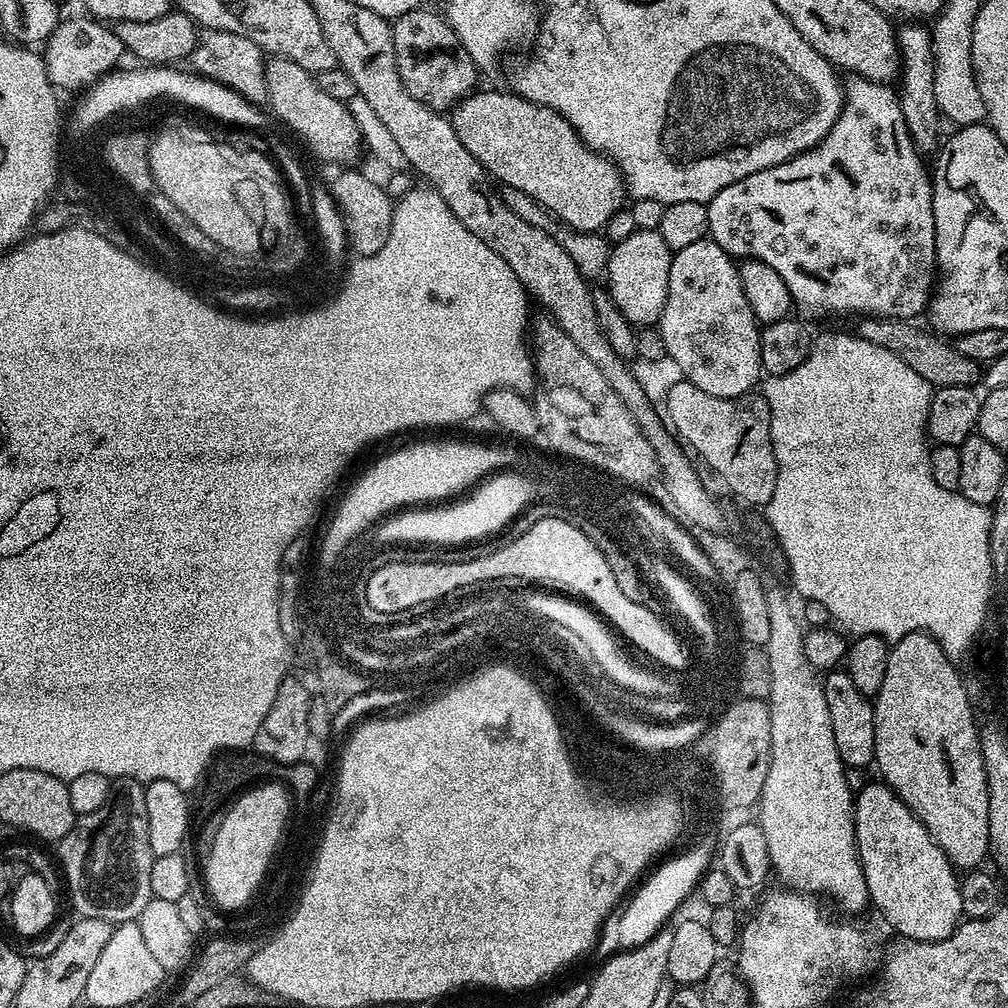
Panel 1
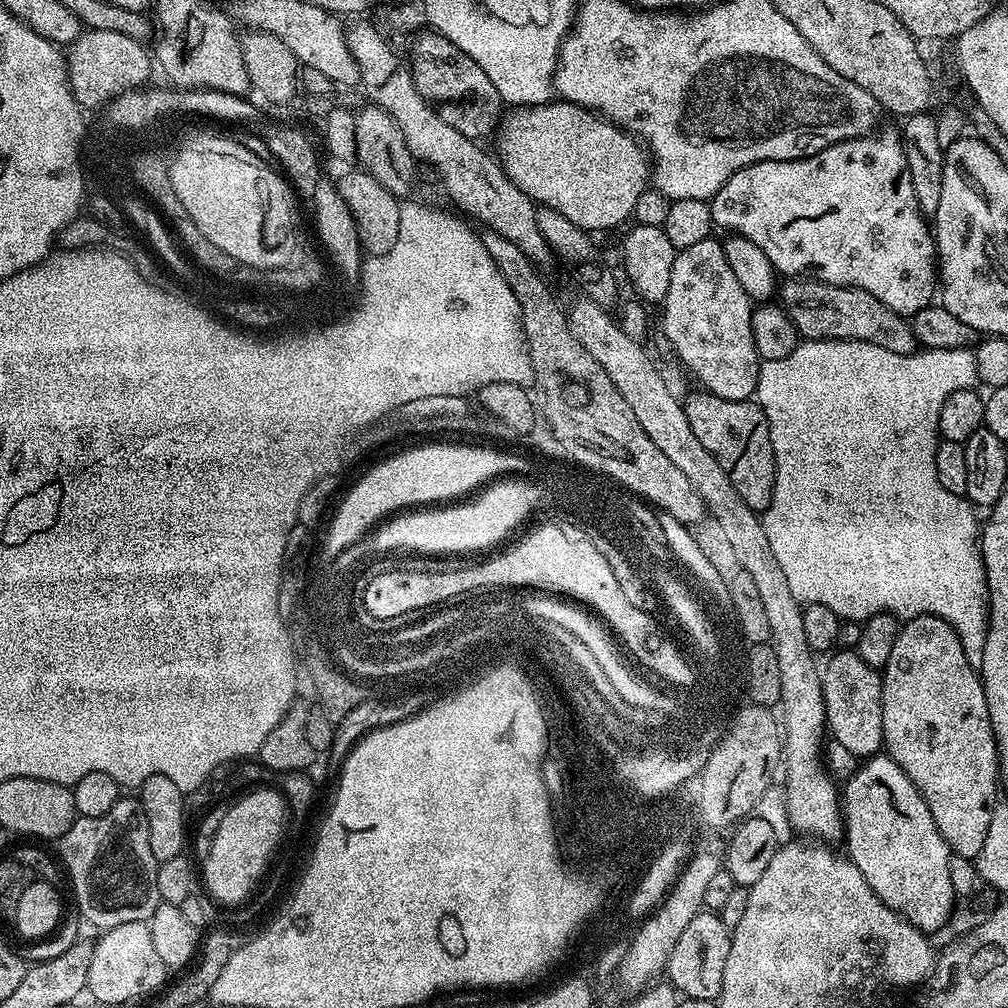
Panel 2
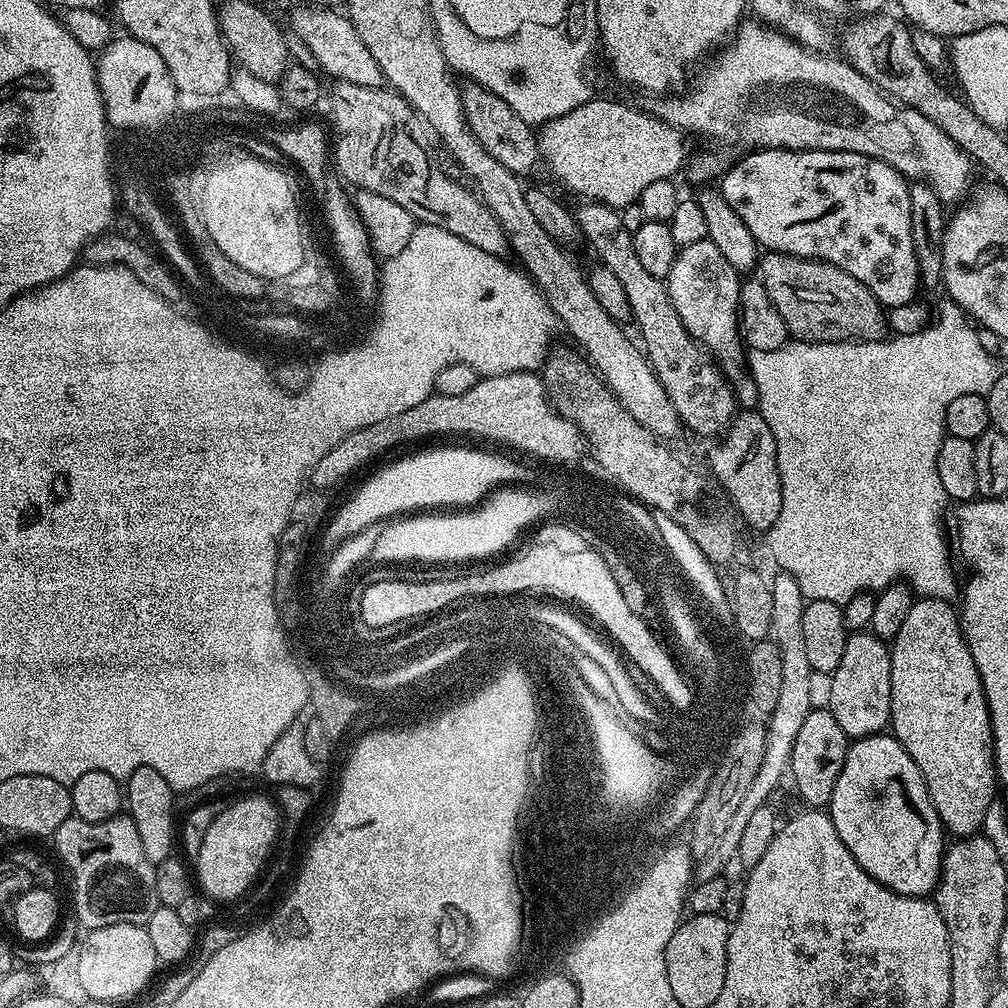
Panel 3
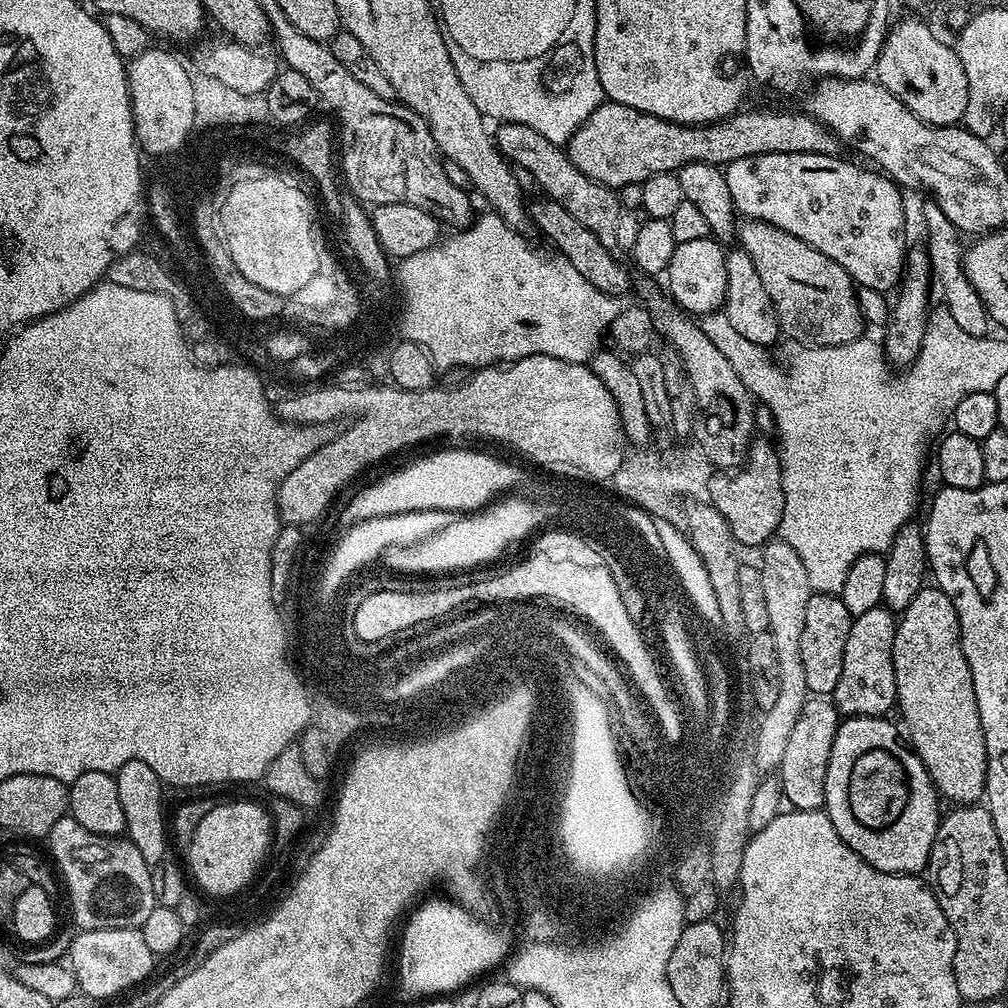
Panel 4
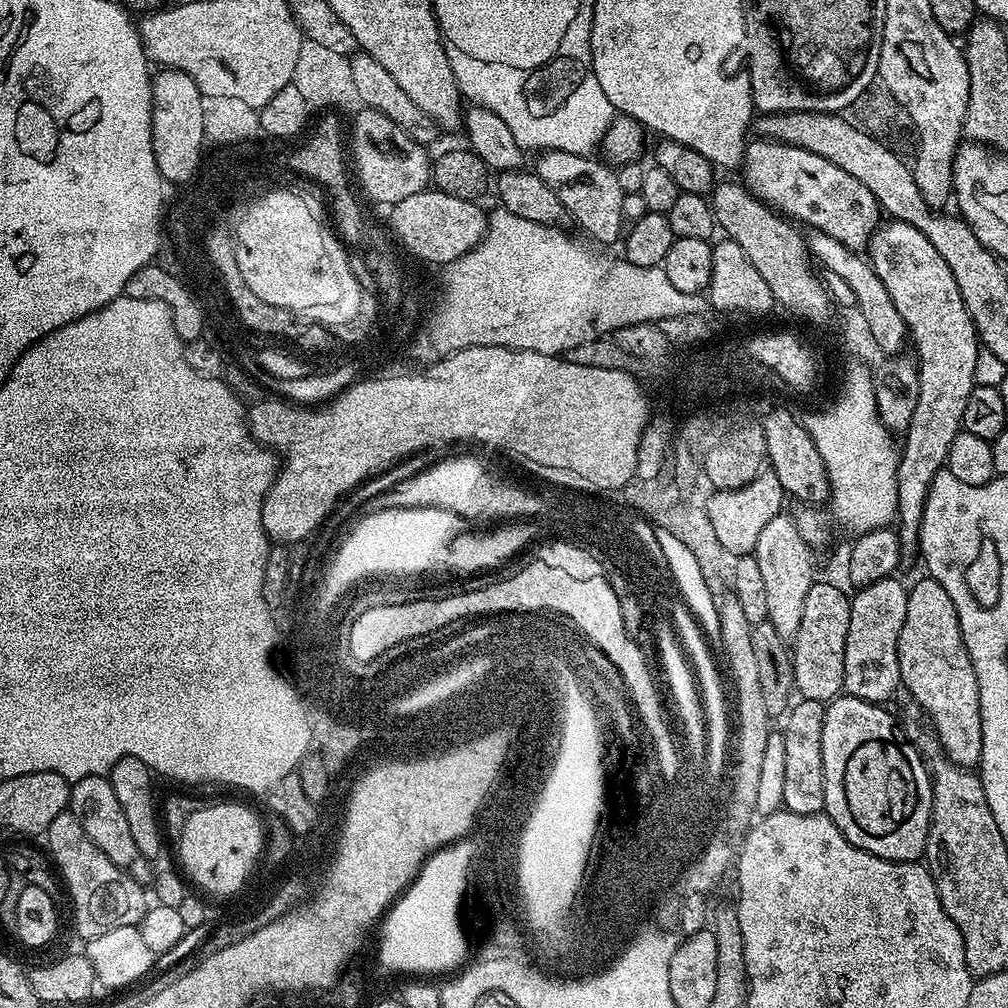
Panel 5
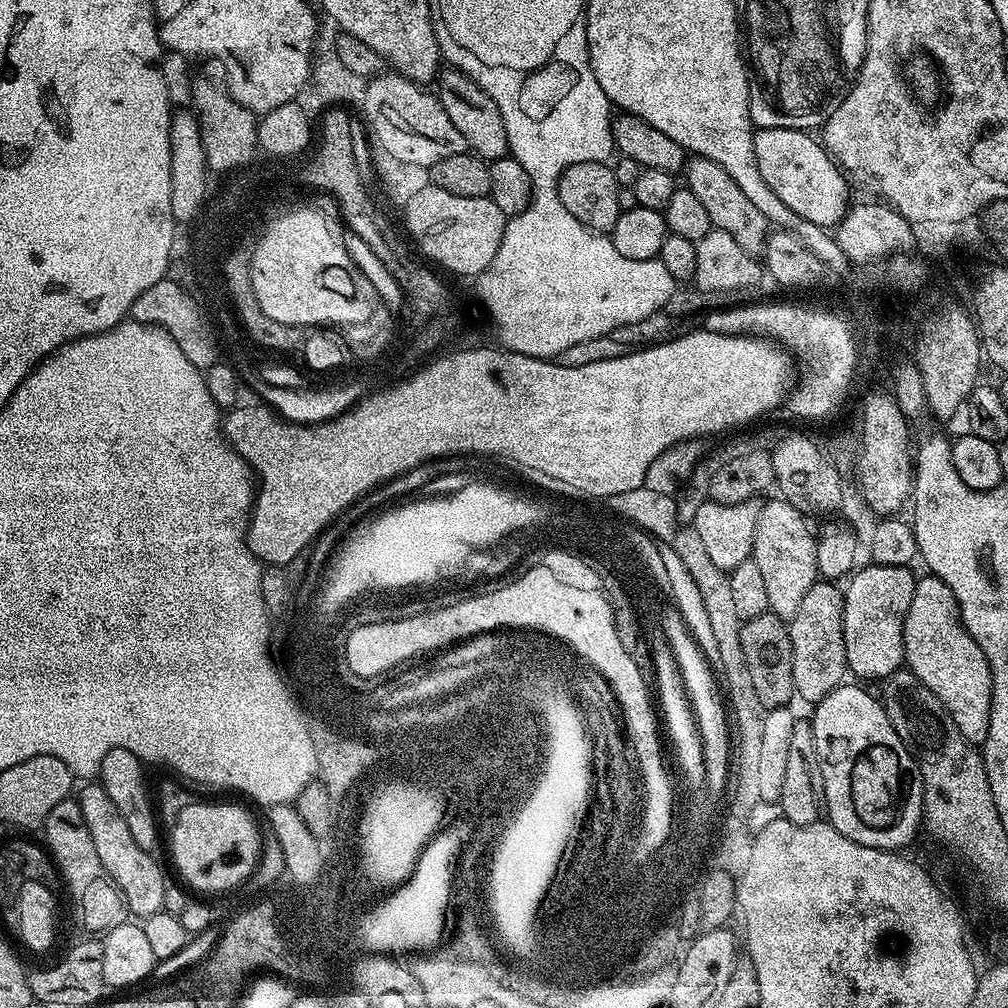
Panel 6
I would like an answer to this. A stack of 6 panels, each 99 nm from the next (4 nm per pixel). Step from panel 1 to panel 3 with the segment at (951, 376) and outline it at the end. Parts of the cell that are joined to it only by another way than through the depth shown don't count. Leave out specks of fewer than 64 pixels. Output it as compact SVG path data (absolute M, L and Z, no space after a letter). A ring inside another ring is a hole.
M765 251L758 260L758 279L764 284L770 300L788 327L789 337L804 340L807 344L847 344L849 342L874 342L889 335L886 309L880 299L858 278L846 274L825 260L804 260L785 252Z

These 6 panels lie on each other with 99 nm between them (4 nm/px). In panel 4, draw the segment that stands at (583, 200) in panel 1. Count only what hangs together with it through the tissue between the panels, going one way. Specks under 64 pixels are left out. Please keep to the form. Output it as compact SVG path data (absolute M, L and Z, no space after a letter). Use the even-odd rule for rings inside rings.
M605 102L596 107L590 118L581 122L576 133L568 139L566 151L570 162L574 162L574 166L586 174L586 178L594 178L613 190L619 190L628 183L643 184L646 178L654 174L679 173L680 168L690 162L727 166L730 162L738 162L738 158L750 158L758 154L841 155L840 140L826 125L809 116L807 111L767 112L764 108L756 108L753 112L744 111L737 111L736 115L715 124L675 124L657 116L642 114L630 106Z

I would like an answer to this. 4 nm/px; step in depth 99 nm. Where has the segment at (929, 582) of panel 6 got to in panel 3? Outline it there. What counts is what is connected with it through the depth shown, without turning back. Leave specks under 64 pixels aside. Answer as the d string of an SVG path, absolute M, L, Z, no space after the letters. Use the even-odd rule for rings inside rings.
M933 596L913 599L912 609L906 615L896 637L890 641L890 651L892 653L892 719L890 721L891 735L896 737L896 741L914 758L918 770L922 770L922 778L926 782L926 790L934 802L934 810L938 814L940 823L953 837L963 838L965 836L975 836L983 826L983 819L990 809L992 800L998 796L998 781L996 779L996 762L992 755L992 723L988 713L988 703L984 697L984 687L978 674L978 666L974 666L974 658L964 641L964 634L960 631L960 617L957 609L952 609L953 605L947 600L939 600Z

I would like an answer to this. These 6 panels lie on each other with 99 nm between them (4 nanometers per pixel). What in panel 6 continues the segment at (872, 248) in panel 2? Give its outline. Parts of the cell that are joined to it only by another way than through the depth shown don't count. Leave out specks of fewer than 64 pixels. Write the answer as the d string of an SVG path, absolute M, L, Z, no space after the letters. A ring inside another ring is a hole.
M762 128L754 135L754 154L766 186L802 218L820 228L839 225L850 207L848 184L850 180L839 164L829 156L823 143L815 135L798 128Z

